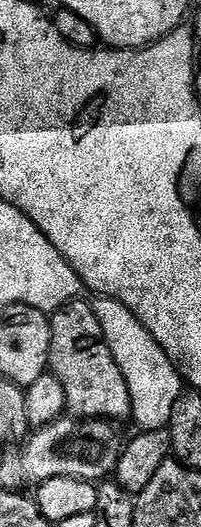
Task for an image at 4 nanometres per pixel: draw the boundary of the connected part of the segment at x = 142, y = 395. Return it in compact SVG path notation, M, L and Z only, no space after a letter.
M97 297L92 302L92 306L99 319L99 327L103 327L103 339L107 339L107 347L111 347L111 356L115 358L115 363L119 363L119 371L123 371L127 391L131 391L132 424L137 424L136 428L143 433L168 429L171 423L171 411L175 408L175 402L183 391L181 373L171 363L167 351L163 351L163 347L155 343L155 335L151 335L151 331L147 331L147 327L139 323L137 316L122 301L115 297Z

